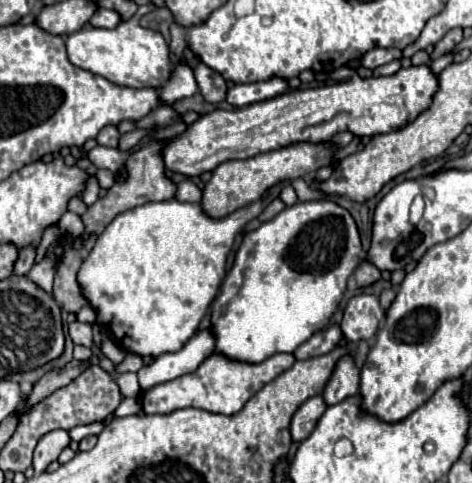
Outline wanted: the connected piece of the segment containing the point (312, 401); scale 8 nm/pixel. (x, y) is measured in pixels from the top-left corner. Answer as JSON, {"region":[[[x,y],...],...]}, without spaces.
{"region":[[[316,395],[316,397],[310,397],[306,403],[302,403],[298,407],[298,411],[294,413],[292,417],[292,423],[290,423],[290,435],[294,441],[304,441],[312,429],[316,427],[318,419],[322,417],[322,413],[326,411],[326,405],[322,403],[322,395]]]}

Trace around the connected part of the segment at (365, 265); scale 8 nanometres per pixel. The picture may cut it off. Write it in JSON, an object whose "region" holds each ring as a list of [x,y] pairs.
{"region":[[[362,261],[362,263],[358,265],[354,277],[356,277],[358,287],[368,287],[368,285],[372,285],[372,283],[376,283],[376,281],[380,279],[380,271],[378,271],[372,263]]]}

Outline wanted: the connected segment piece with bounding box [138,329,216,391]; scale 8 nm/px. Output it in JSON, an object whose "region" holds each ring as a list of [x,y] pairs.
{"region":[[[212,329],[198,331],[182,351],[158,355],[150,367],[142,367],[138,371],[140,387],[142,391],[146,391],[158,383],[166,383],[180,375],[194,373],[214,353],[216,353],[216,335],[212,333]]]}

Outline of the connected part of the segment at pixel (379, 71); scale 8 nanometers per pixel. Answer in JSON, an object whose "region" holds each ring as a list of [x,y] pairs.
{"region":[[[402,59],[394,60],[373,70],[373,76],[388,76],[396,73],[401,67]]]}

